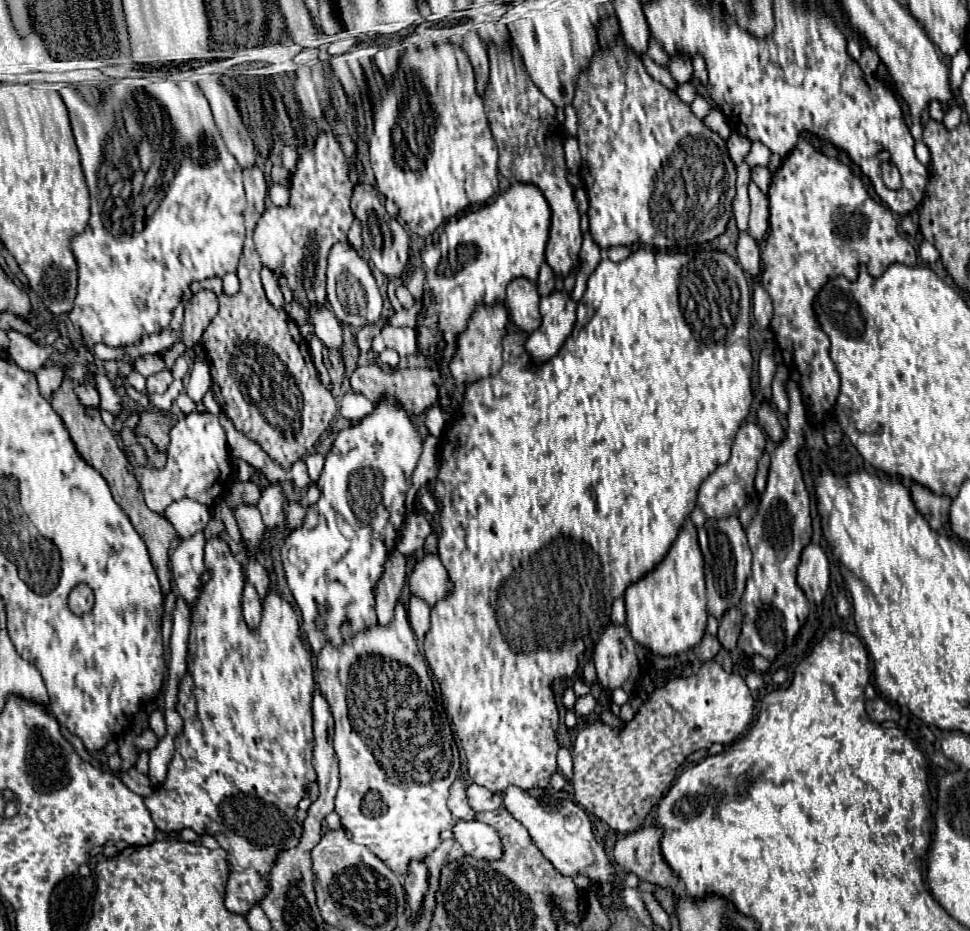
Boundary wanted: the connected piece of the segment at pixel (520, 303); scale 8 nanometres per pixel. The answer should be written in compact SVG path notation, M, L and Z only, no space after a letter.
M525 277L513 279L507 285L507 299L505 305L509 307L511 319L515 325L525 331L533 333L541 325L541 313L539 313L539 293L537 285Z

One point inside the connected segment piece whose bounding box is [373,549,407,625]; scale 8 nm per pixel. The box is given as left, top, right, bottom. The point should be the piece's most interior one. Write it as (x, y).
(387, 590)

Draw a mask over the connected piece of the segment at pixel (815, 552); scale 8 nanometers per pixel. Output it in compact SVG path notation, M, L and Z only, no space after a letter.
M809 543L803 549L797 567L797 585L803 589L809 603L819 603L823 599L829 589L829 559L823 547Z

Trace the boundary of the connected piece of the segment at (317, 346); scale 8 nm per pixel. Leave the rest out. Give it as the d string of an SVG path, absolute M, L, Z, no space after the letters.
M317 335L309 337L309 351L311 351L313 365L315 365L315 369L317 369L319 377L321 377L321 383L331 391L333 389L333 381L331 381L331 377L329 377L325 365L323 365L323 353L321 353L323 351L323 343L321 343L321 339Z

